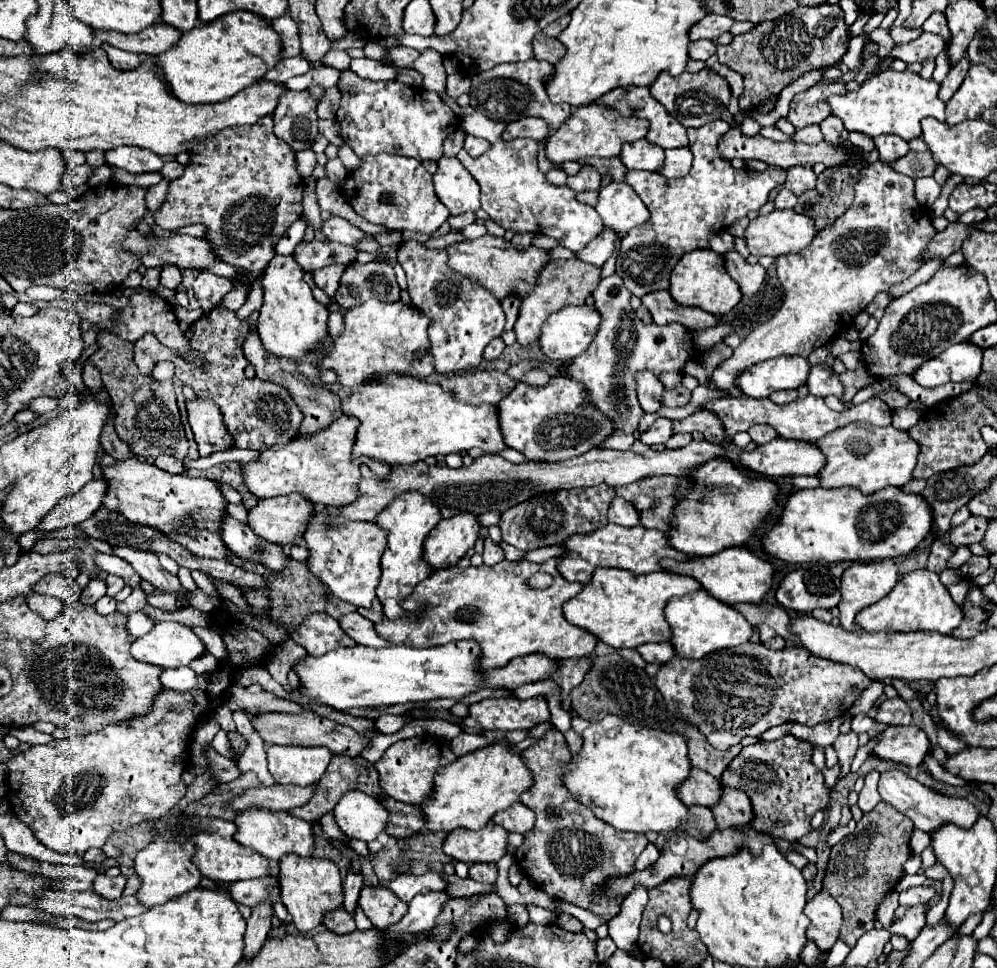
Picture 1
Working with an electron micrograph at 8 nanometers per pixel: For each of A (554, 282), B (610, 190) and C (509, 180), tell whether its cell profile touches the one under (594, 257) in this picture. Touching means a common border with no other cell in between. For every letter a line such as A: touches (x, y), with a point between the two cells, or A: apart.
A: touches (587, 262)
B: touches (613, 230)
C: touches (591, 241)

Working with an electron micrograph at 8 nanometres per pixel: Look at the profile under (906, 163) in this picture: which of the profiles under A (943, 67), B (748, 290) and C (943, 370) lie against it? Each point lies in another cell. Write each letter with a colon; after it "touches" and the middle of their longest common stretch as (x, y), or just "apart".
A: apart
B: apart
C: apart

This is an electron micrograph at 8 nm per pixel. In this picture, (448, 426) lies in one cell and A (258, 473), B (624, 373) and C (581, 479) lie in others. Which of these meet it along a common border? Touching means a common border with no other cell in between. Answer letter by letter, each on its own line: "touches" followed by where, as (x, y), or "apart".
A: touches (355, 439)
B: apart
C: touches (407, 464)

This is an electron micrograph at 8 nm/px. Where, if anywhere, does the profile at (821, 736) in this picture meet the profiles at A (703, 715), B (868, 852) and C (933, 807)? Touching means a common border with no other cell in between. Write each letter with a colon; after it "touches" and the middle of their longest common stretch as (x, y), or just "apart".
A: touches (801, 724)
B: apart
C: apart

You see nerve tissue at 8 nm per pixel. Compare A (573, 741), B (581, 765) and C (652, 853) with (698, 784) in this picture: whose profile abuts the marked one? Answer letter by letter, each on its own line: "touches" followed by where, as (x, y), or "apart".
A: apart
B: touches (679, 785)
C: apart

